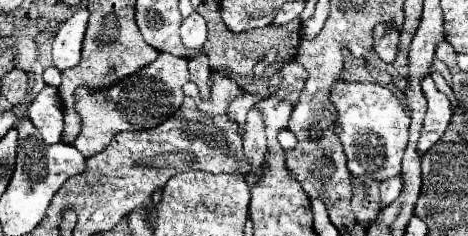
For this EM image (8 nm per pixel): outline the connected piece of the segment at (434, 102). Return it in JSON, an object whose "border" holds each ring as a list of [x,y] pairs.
{"border":[[[430,75],[422,81],[422,85],[424,85],[424,95],[428,99],[428,111],[426,111],[422,135],[418,141],[418,151],[426,153],[428,147],[432,147],[444,135],[452,117],[452,105],[448,97],[436,89]]]}

